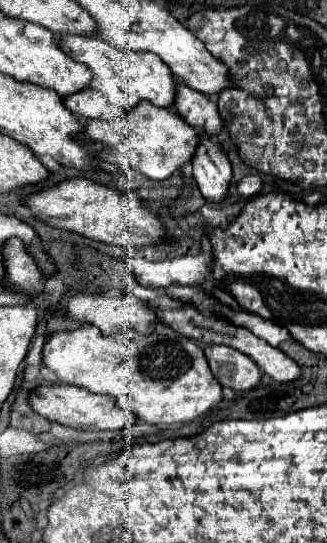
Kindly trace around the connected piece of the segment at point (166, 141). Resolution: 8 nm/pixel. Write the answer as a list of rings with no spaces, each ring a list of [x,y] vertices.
[[[139,102],[131,112],[113,122],[101,122],[93,118],[85,120],[81,134],[77,134],[77,142],[87,146],[103,144],[105,148],[97,152],[103,162],[115,164],[123,170],[131,168],[153,180],[165,180],[177,168],[181,168],[183,162],[189,162],[193,158],[197,136],[199,132],[189,126],[175,110],[153,106],[151,102]]]

